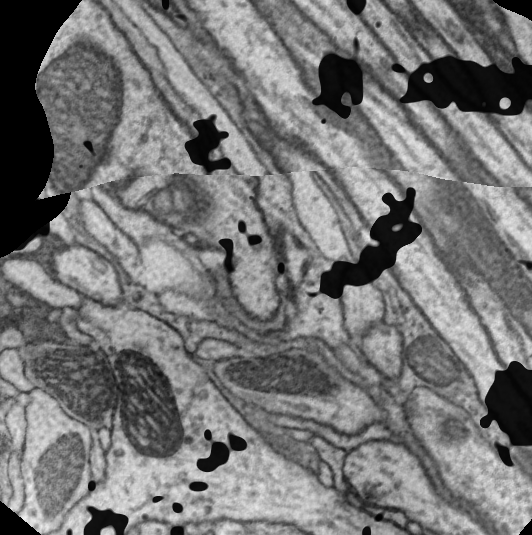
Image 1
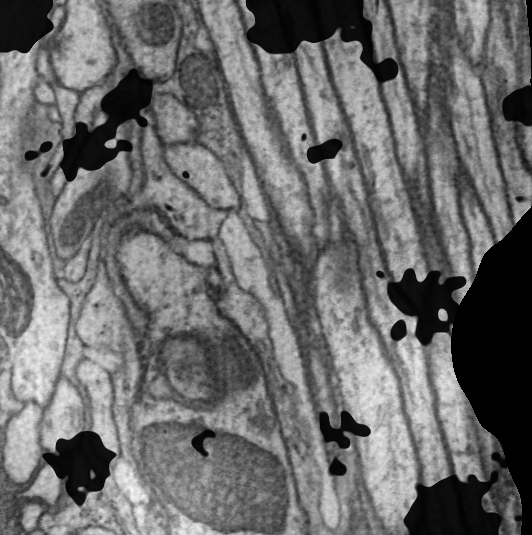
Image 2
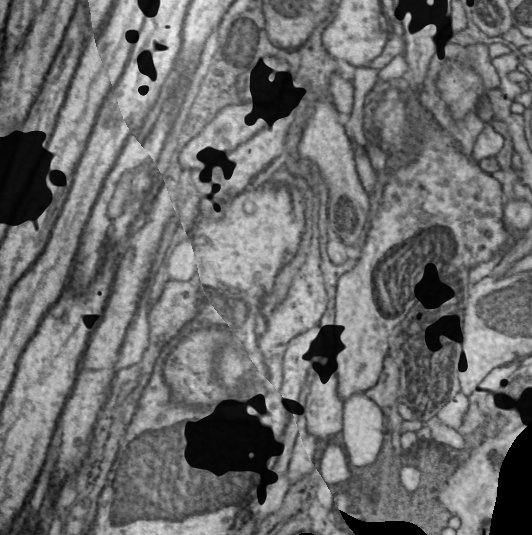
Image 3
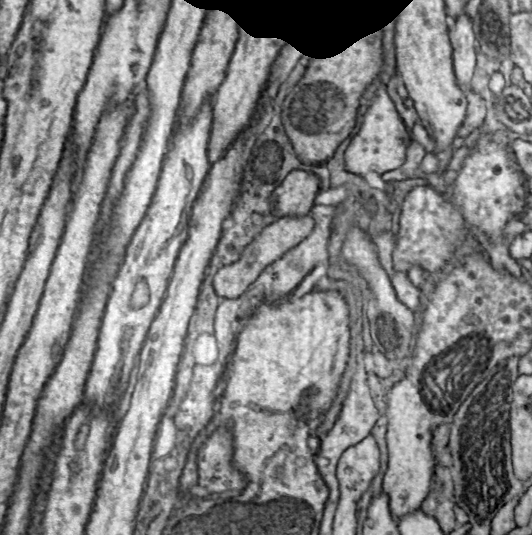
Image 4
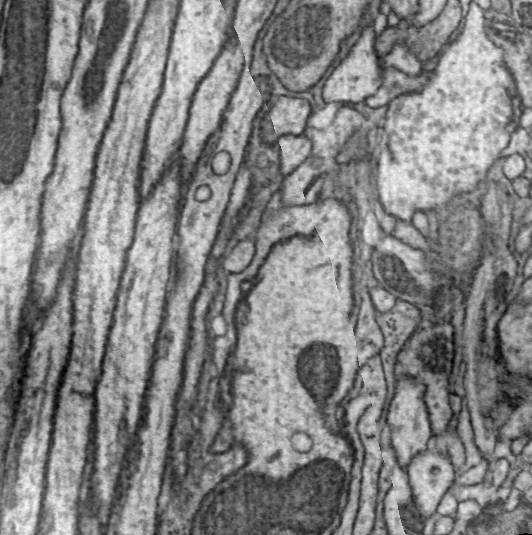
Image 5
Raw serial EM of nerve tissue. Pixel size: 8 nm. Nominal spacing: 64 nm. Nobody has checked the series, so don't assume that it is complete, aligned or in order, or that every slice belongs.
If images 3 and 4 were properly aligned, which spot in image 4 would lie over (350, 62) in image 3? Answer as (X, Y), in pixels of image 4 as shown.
(376, 172)

